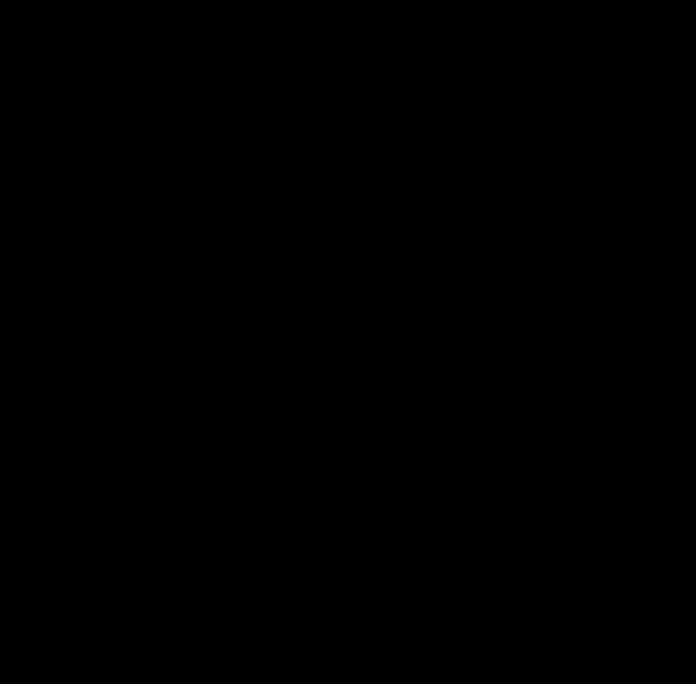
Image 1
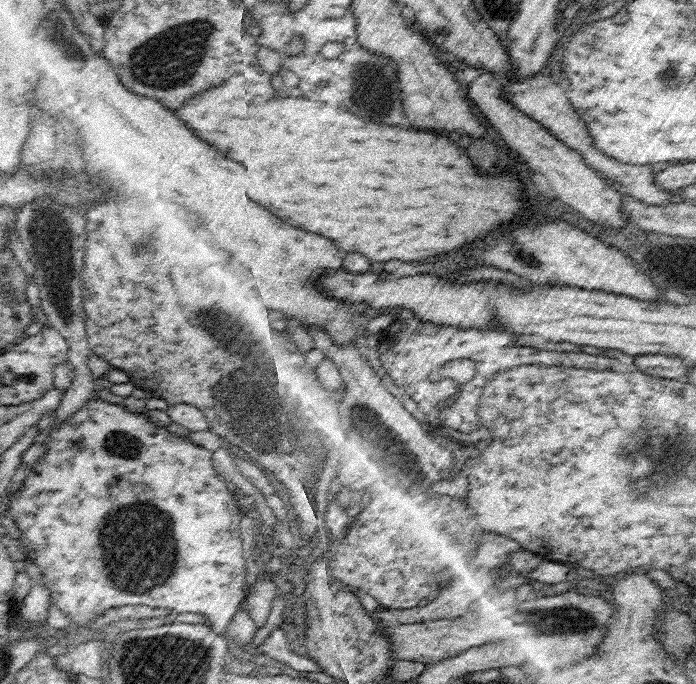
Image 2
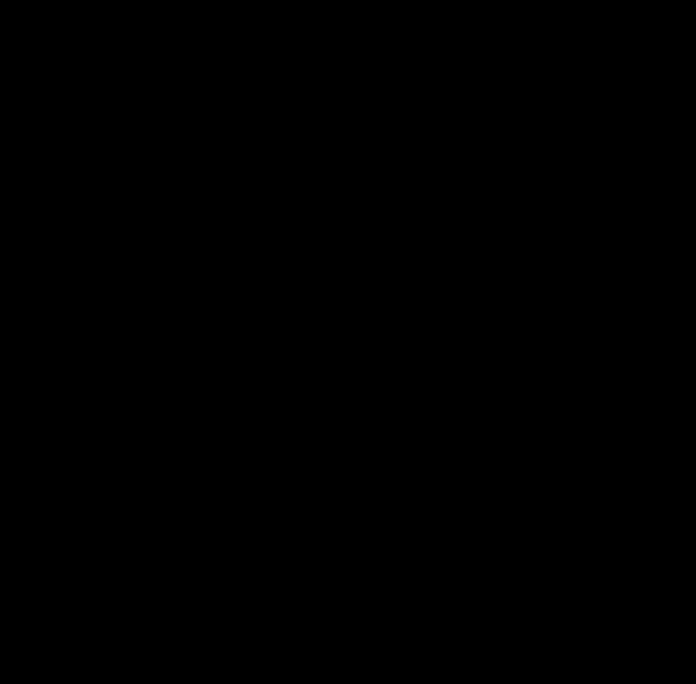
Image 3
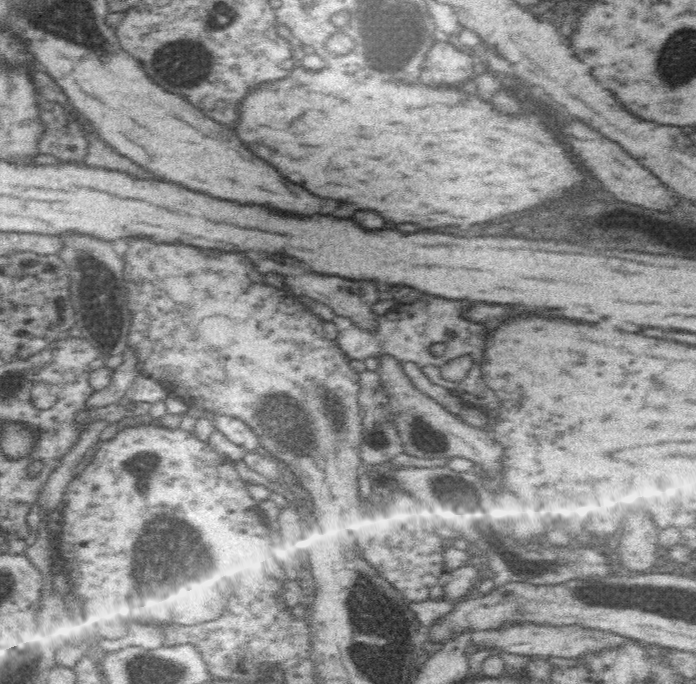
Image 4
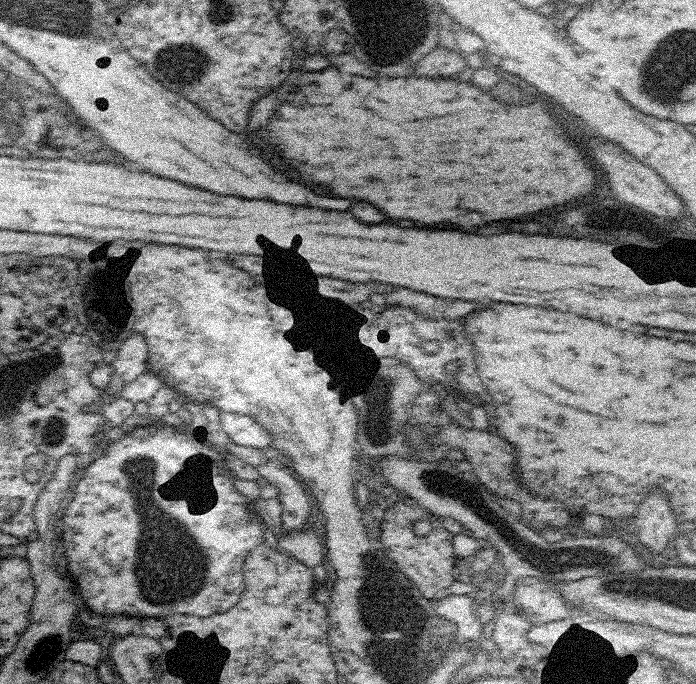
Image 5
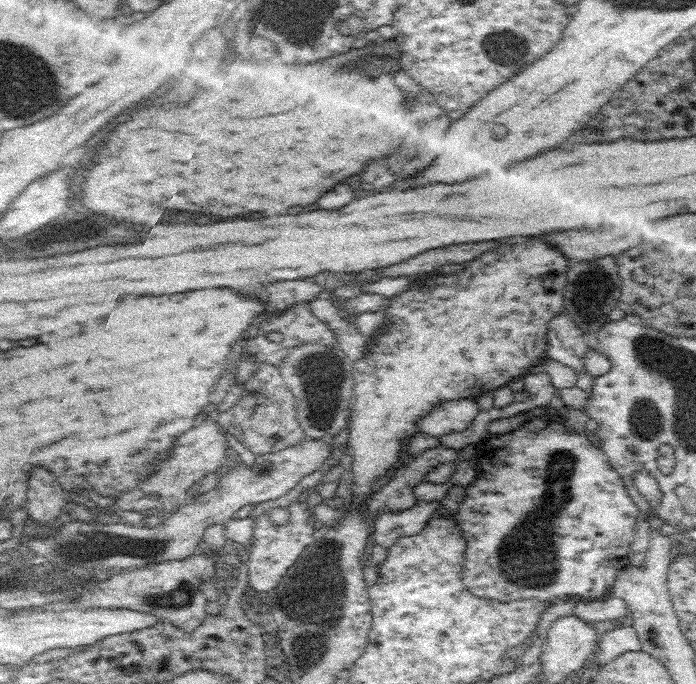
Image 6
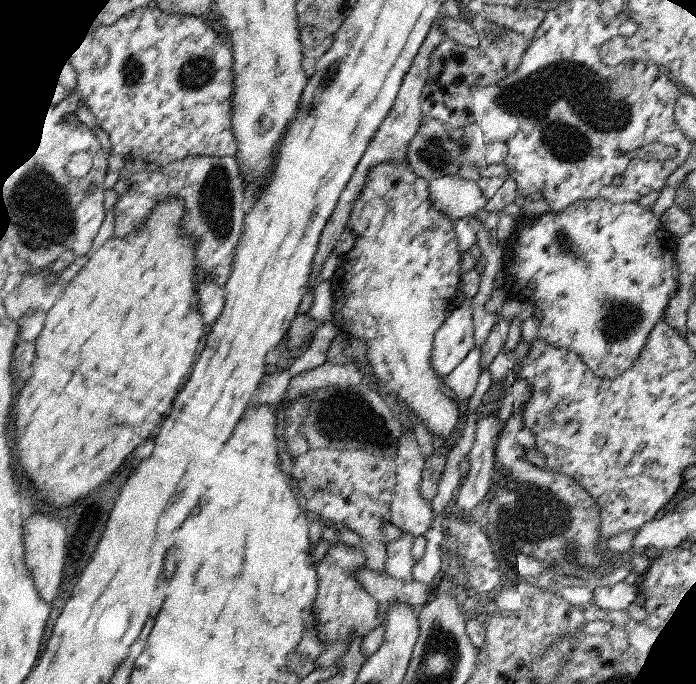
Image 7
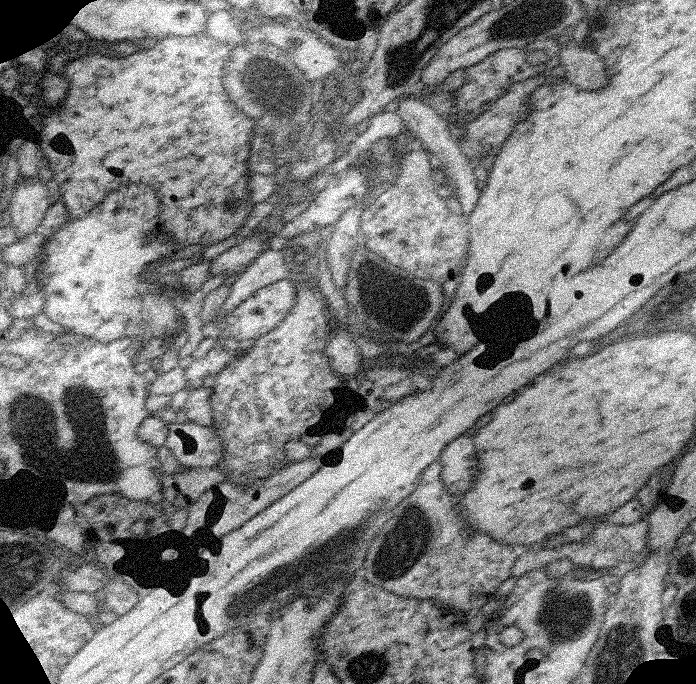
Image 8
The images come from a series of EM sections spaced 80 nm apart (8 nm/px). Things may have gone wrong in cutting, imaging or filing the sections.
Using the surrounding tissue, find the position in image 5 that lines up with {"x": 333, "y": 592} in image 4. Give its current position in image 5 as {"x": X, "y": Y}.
{"x": 341, "y": 590}

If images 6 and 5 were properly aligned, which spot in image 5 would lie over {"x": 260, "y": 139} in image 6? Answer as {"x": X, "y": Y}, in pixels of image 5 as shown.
{"x": 448, "y": 146}

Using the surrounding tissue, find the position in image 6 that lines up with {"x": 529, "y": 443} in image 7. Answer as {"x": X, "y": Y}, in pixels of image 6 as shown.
{"x": 366, "y": 552}

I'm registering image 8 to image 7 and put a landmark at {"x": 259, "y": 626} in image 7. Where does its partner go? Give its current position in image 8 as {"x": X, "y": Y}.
{"x": 548, "y": 144}

